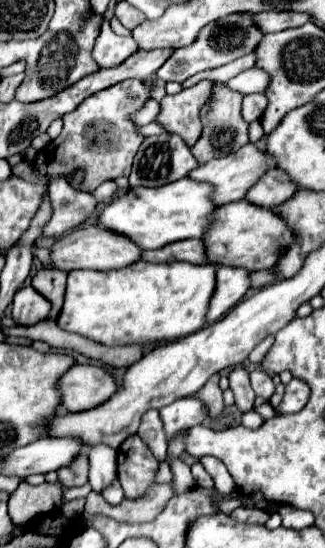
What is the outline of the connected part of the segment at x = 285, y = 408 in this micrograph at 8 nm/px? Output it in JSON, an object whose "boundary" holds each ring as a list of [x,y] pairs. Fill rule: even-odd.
{"boundary":[[[293,378],[287,386],[285,386],[285,396],[279,408],[275,408],[277,414],[291,414],[291,412],[299,412],[309,400],[309,386],[305,384],[305,380],[297,380]]]}

